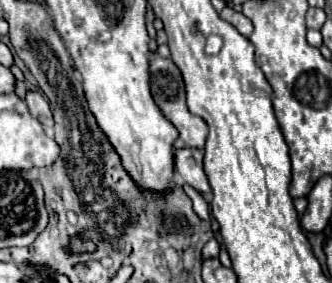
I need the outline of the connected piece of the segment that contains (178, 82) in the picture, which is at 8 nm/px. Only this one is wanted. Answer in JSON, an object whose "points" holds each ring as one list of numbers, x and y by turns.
{"points":[[157,52,151,54,151,92,153,92,153,100,159,106,159,110,163,112,163,116,179,130,179,138,175,142,175,148,203,148,205,146,205,138,207,138,207,124,203,118,193,116,187,110,185,104,185,86,183,86,183,78,179,68,173,64,173,60,161,58]]}

